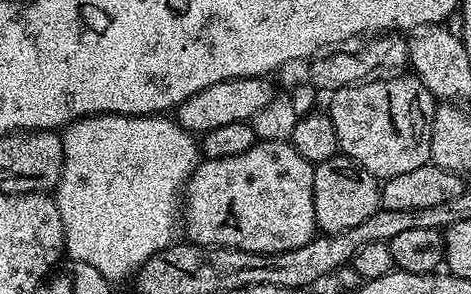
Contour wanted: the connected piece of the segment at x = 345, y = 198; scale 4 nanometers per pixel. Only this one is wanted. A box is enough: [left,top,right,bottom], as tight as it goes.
[312,154,380,235]

